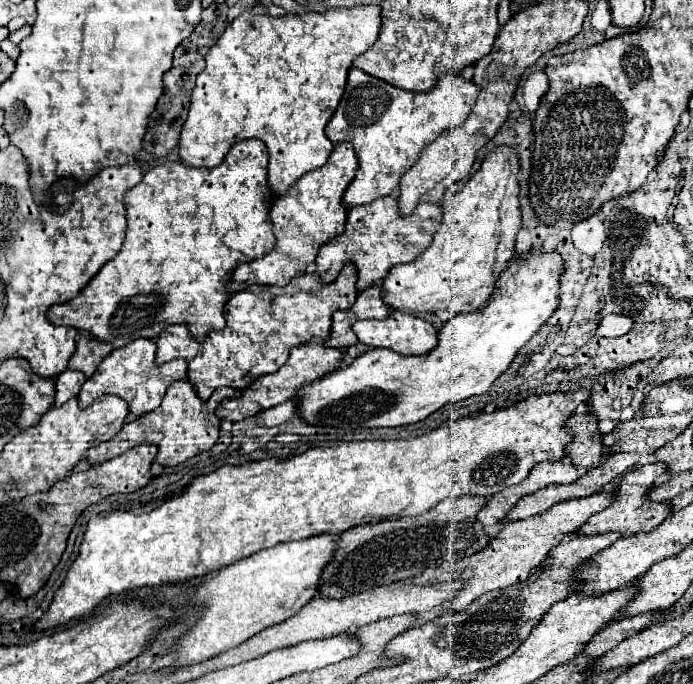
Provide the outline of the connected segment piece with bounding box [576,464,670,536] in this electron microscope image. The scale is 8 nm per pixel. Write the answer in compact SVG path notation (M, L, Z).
M644 464L626 472L616 488L616 494L614 494L616 500L610 506L606 506L602 512L592 514L588 522L576 530L576 534L594 536L594 534L606 534L606 532L620 532L624 536L634 536L640 532L654 530L670 514L668 504L644 504L644 492L648 492L648 488L656 482L660 474L664 474L664 464Z

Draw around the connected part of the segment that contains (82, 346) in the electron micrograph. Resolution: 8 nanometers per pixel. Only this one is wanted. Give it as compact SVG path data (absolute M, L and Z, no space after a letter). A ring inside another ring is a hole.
M82 330L78 344L76 344L76 352L70 358L68 368L70 370L80 370L84 372L88 378L92 376L92 372L98 368L98 364L112 352L112 344L106 344L104 340L92 338L90 332Z

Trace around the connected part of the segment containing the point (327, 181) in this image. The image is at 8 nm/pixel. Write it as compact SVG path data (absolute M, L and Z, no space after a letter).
M350 142L334 144L334 150L324 164L324 168L316 168L306 172L294 186L288 188L286 194L276 196L270 208L270 220L274 224L276 246L272 252L248 262L240 264L232 274L232 284L228 284L228 292L240 292L250 284L270 284L270 286L286 286L294 276L306 272L306 266L316 260L318 248L328 242L332 236L344 230L346 222L346 206L342 204L342 196L348 184L354 180L358 168L358 158Z

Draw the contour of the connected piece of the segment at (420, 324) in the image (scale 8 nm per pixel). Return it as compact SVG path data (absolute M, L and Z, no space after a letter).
M396 310L384 320L358 320L352 324L352 330L358 340L370 348L384 346L400 354L426 354L438 342L430 322Z

